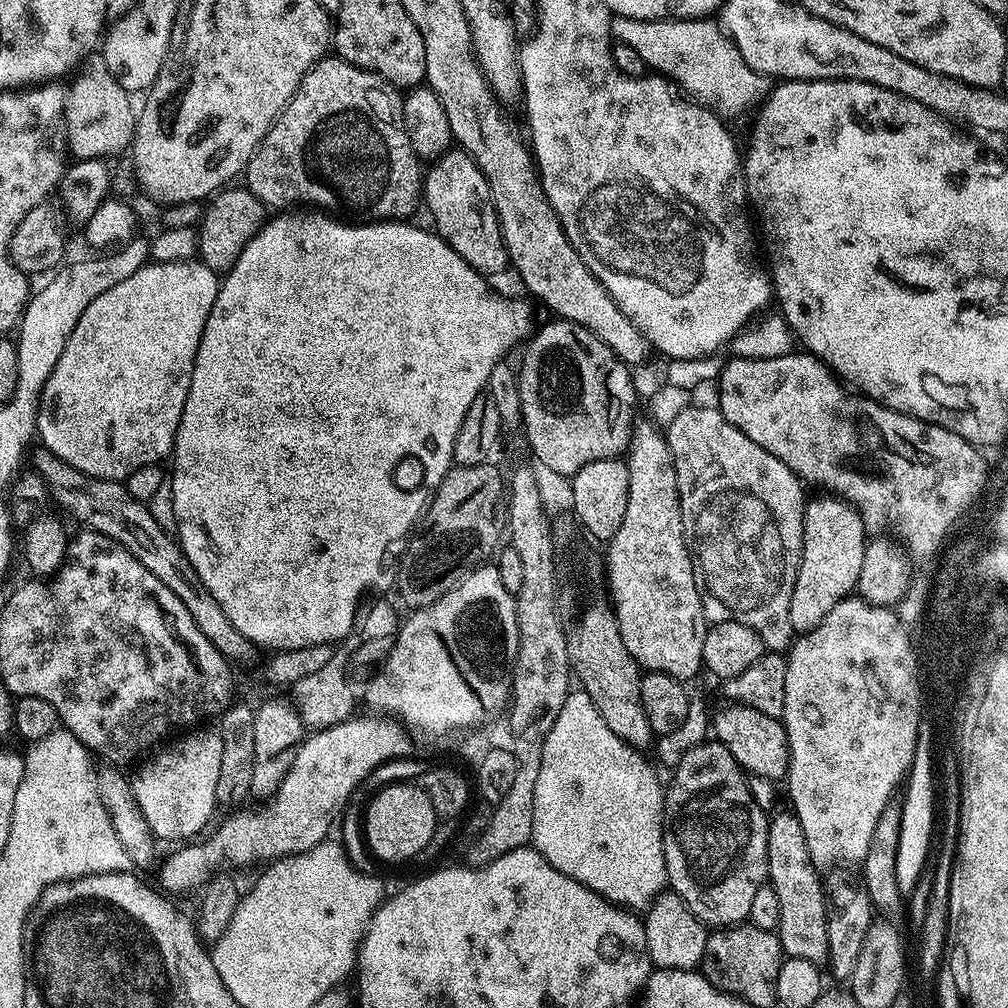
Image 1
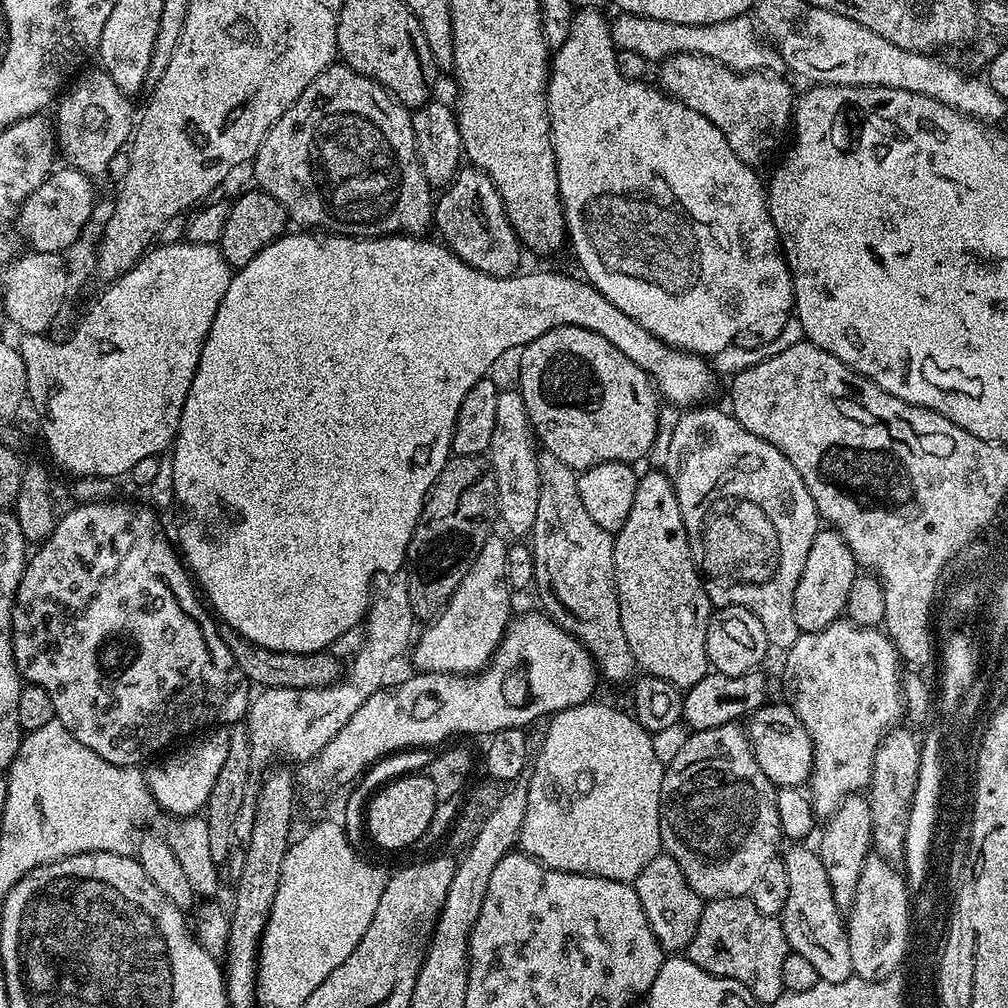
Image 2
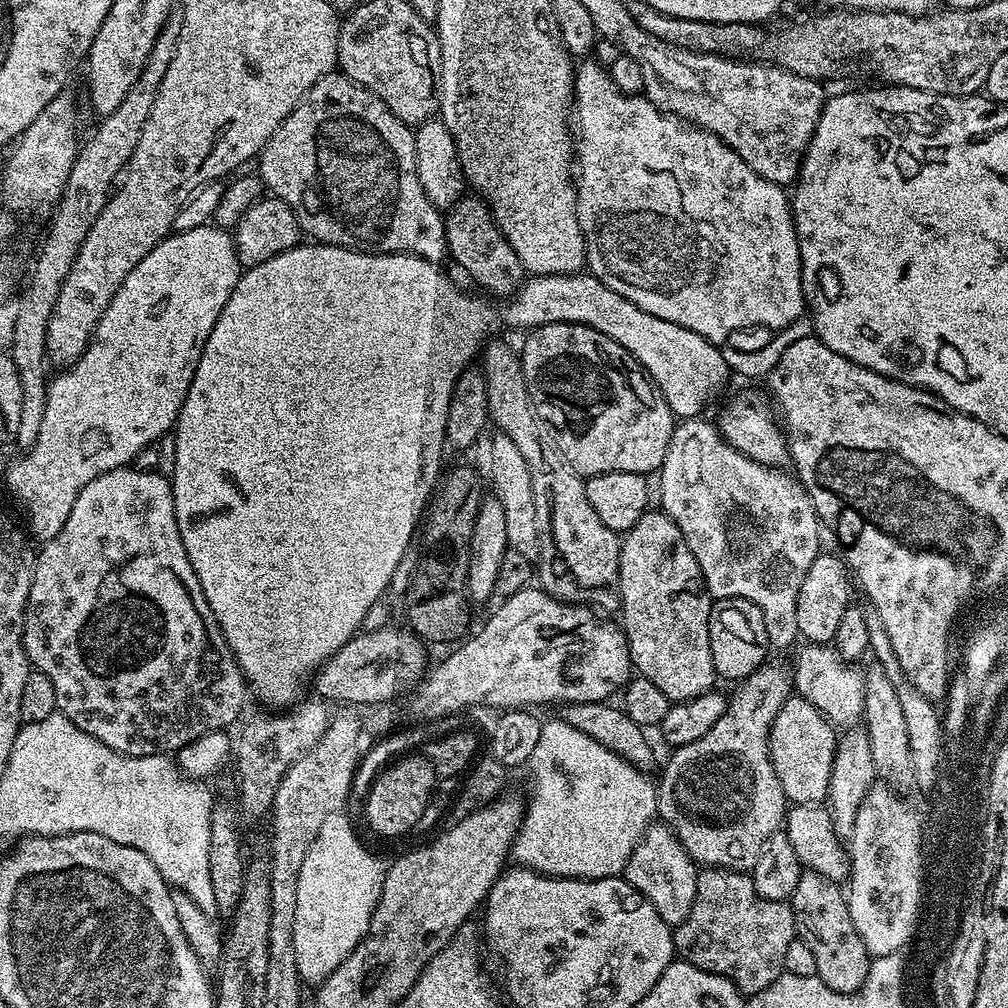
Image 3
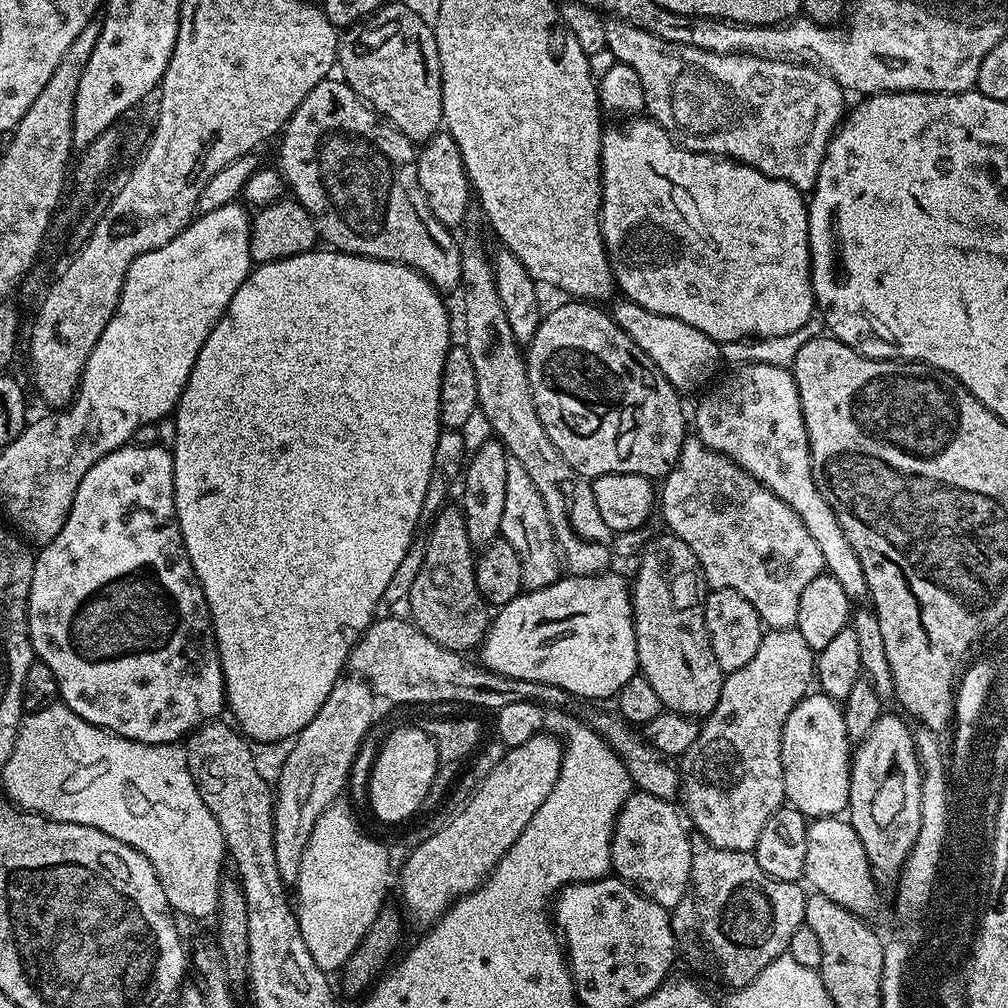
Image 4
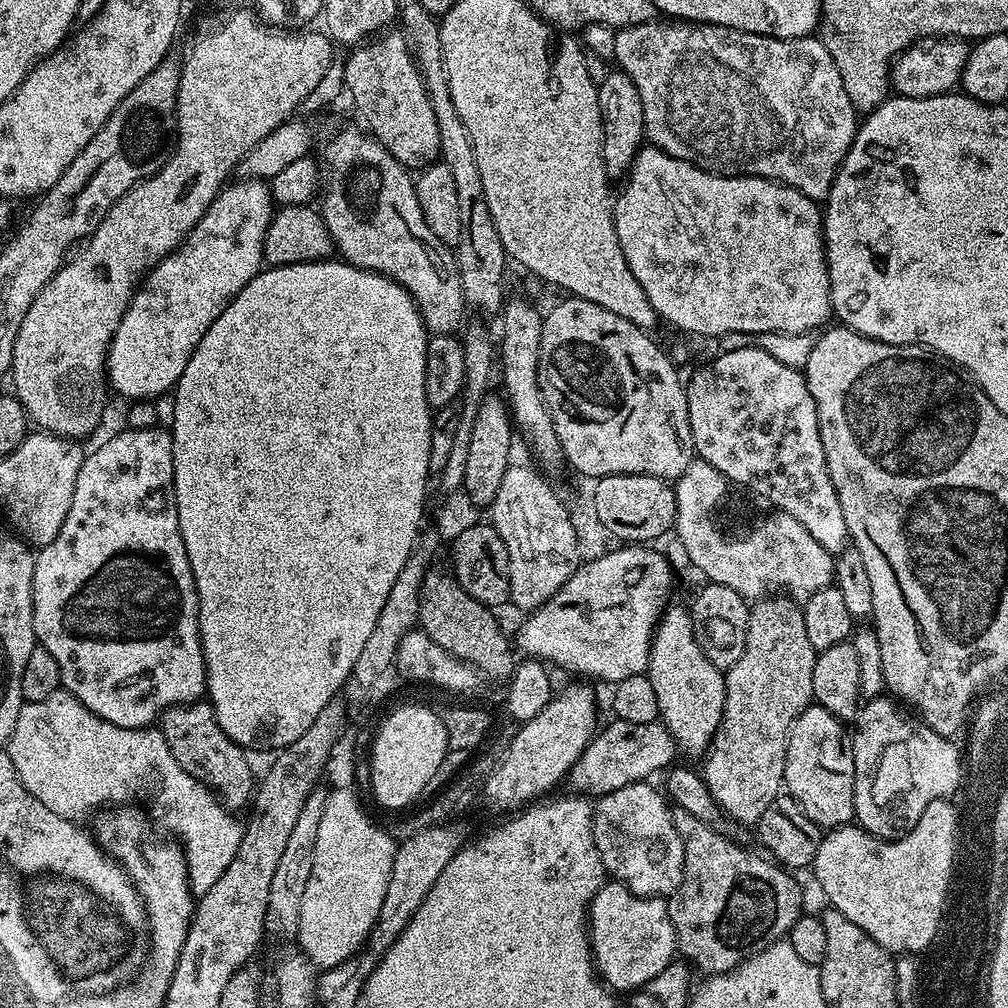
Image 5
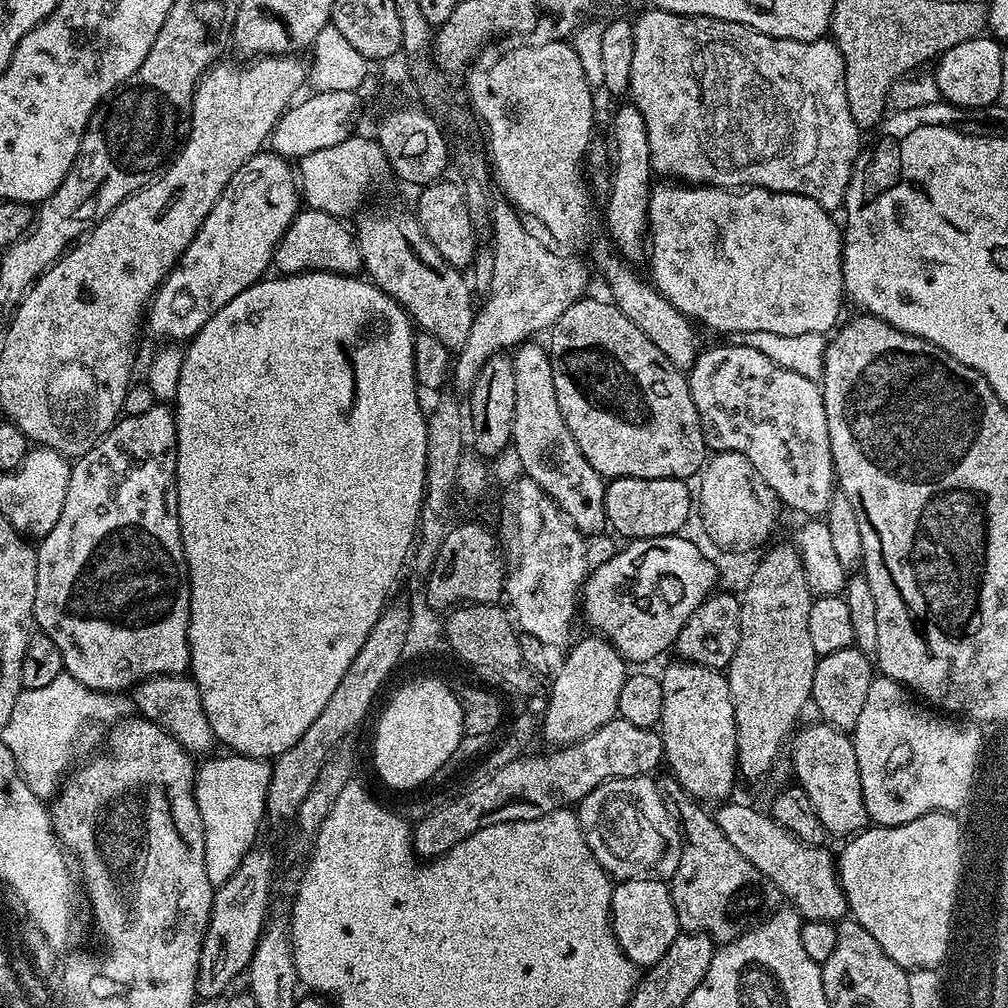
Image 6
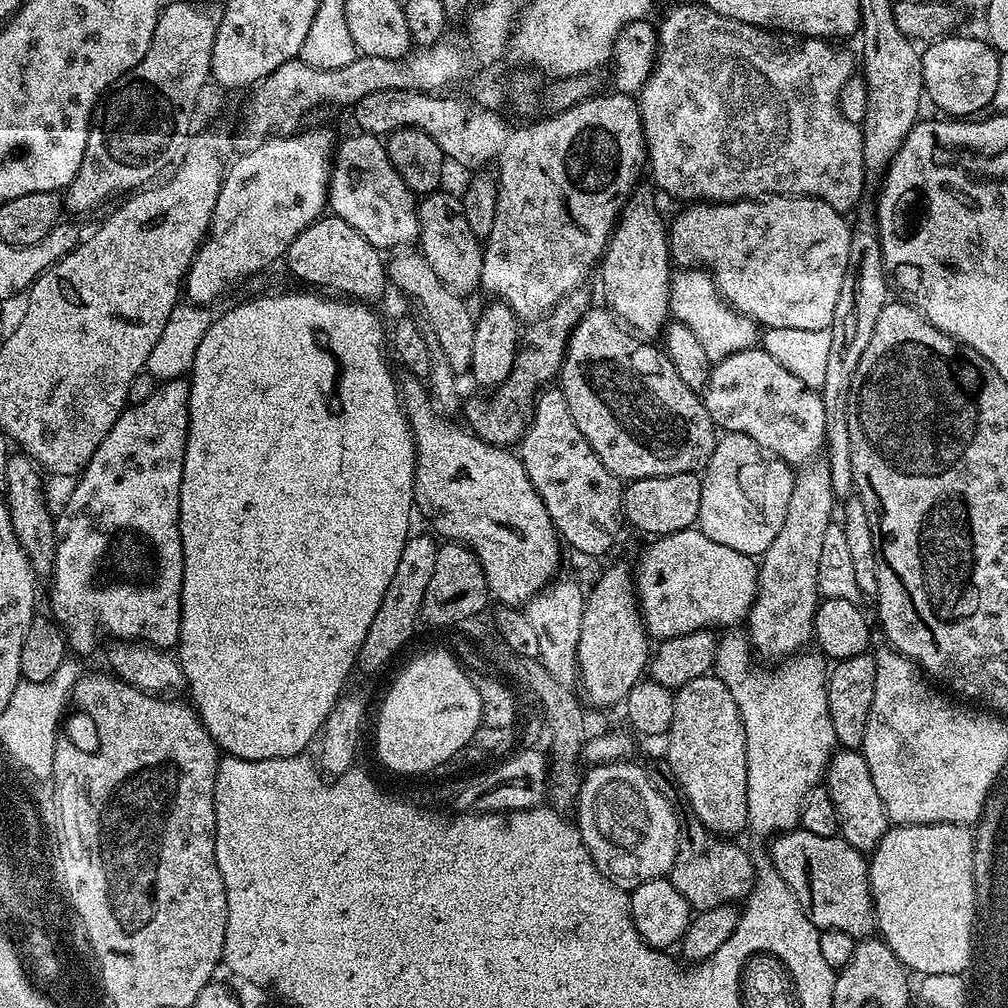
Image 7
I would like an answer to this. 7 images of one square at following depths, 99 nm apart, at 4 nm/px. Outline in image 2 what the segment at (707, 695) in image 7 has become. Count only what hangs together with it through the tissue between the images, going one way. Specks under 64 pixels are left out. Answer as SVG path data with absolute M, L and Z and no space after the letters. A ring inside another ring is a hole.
M667 471L648 472L636 481L634 506L620 532L614 536L614 570L616 593L620 603L622 630L626 630L626 642L630 642L632 656L647 675L666 678L675 688L687 690L710 670L706 654L706 630L710 615L708 589L692 558L686 526L682 522L682 510L678 506L676 491Z

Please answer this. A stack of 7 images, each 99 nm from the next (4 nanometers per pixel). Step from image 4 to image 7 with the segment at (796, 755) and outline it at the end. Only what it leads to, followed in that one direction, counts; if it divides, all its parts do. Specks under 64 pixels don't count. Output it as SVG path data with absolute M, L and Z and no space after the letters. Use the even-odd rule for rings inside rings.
M837 751L828 761L826 787L832 808L838 818L839 835L860 852L872 853L878 846L878 842L882 842L882 838L888 833L890 821L886 814L886 806L882 806L882 798L878 798L874 778L870 778L870 766L866 766L863 751Z

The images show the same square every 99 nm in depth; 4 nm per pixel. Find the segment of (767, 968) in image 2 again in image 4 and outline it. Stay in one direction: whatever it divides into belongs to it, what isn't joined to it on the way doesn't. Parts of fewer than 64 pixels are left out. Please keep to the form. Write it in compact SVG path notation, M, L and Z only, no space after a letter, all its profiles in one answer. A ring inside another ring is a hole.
M696 834L691 837L692 861L690 862L690 882L682 902L671 909L672 933L681 957L684 956L696 968L705 968L713 972L720 980L735 990L745 988L774 958L785 955L790 946L790 937L794 930L804 923L806 910L806 892L800 889L799 883L791 884L770 878L762 866L758 866L752 852L735 852L722 850L714 846L703 836Z

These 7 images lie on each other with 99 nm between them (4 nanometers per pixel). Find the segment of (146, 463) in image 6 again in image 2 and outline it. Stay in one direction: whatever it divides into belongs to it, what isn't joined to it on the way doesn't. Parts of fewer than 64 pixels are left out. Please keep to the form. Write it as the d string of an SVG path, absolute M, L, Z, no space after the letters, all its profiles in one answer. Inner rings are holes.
M111 498L94 500L92 503L77 503L73 512L68 512L65 516L63 513L57 519L56 529L52 531L48 540L43 541L37 547L40 549L37 552L35 549L31 553L28 565L24 567L22 582L18 586L16 604L12 608L12 649L16 659L16 669L19 670L21 677L27 683L42 686L42 690L46 690L46 694L50 694L50 702L54 702L54 714L56 719L62 722L62 726L66 730L70 730L70 734L74 734L74 738L78 738L78 742L82 742L82 746L94 750L94 754L98 754L98 758L119 768L131 768L143 765L149 758L163 753L169 747L167 744L175 736L188 738L201 730L212 730L217 726L233 726L241 723L248 712L250 683L244 676L238 684L238 674L236 674L234 688L222 688L220 674L214 674L214 670L208 664L208 660L216 660L214 656L222 654L222 650L214 650L206 642L206 632L201 617L198 618L194 613L187 612L180 605L180 600L190 599L192 594L196 594L198 590L189 569L178 555L173 541L171 544L164 537L164 532L160 529L159 522L156 521L155 514L157 515L157 513L151 507L148 507L149 509L140 508L136 512L134 505L119 504L117 500ZM164 580L172 580L172 588ZM150 600L156 600L156 602L152 602L152 606L150 606ZM150 608L152 608L152 614L154 614L154 610L156 610L156 614L158 612L162 614L160 632L158 632L158 628L150 630L150 626L140 626L140 622L144 622L144 624L150 622ZM176 656L178 656L176 662L180 662L178 664L180 668L176 668L176 662L174 662ZM176 670L180 670L180 672L176 672ZM147 756L152 757L147 758Z

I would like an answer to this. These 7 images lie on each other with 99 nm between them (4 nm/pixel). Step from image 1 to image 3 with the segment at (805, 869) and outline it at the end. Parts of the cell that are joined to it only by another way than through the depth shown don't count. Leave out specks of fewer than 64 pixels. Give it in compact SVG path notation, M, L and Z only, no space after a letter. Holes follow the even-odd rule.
M801 871L798 878L798 886L794 886L794 894L791 901L794 922L796 923L796 935L799 939L810 946L810 951L818 961L816 975L830 990L835 992L857 992L864 985L868 977L868 965L870 957L862 938L858 938L858 930L854 930L854 918L850 918L850 910L845 893L841 885L834 880L827 880L822 874L817 872Z

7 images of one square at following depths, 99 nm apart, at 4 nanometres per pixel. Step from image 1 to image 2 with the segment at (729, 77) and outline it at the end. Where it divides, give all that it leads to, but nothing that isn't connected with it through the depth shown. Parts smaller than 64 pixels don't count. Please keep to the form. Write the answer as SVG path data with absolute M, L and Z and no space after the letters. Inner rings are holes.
M620 12L616 16L609 23L613 45L618 50L634 50L649 62L661 61L669 55L692 52L696 55L712 57L737 72L761 70L776 72L784 68L784 59L780 52L763 40L756 22L746 14L727 19L726 22L706 24L670 23L665 20L636 16L631 12Z

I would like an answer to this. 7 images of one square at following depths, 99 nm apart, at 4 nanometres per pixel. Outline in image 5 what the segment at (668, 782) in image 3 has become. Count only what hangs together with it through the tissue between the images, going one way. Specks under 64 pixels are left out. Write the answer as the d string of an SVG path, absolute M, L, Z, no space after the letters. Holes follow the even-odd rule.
M769 594L751 605L744 653L732 668L727 669L724 677L724 717L702 757L704 782L729 821L755 825L763 812L781 795L790 730L798 714L813 703L814 662L817 655L816 648L810 646L810 638L806 635L804 609L797 601L784 594Z

